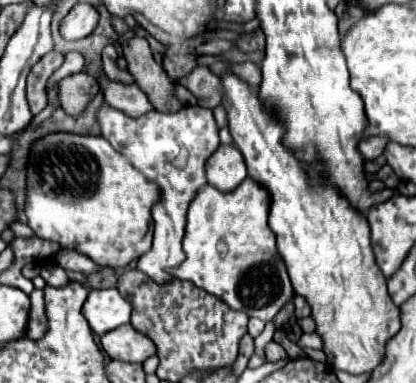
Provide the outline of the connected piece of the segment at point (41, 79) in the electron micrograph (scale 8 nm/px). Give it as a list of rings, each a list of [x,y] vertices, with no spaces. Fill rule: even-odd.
[[[45,54],[31,70],[29,78],[27,78],[27,100],[29,100],[29,108],[35,114],[39,114],[45,106],[47,106],[47,80],[51,78],[51,74],[63,64],[63,56],[61,54]]]

